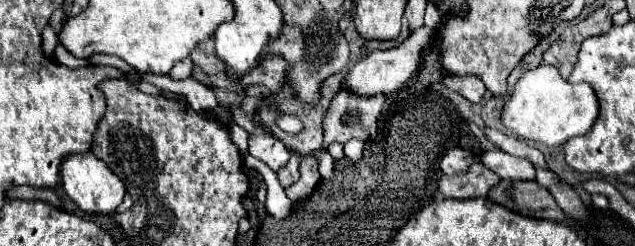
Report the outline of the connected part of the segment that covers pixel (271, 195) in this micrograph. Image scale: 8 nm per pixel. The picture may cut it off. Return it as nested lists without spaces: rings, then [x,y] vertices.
[[[249,153],[243,154],[243,163],[248,169],[257,169],[267,184],[266,210],[268,214],[277,220],[285,219],[290,213],[290,204],[292,210],[292,202],[286,196],[285,189],[280,185],[276,173]]]

